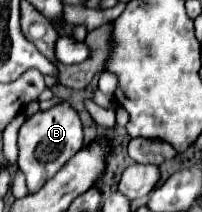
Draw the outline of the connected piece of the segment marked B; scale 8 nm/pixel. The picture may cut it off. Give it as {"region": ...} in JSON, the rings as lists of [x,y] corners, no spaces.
{"region":[[[60,102],[46,112],[36,112],[28,116],[18,132],[18,168],[26,176],[28,192],[36,192],[38,188],[42,188],[44,182],[50,180],[82,146],[82,124],[78,112],[68,102]]]}

